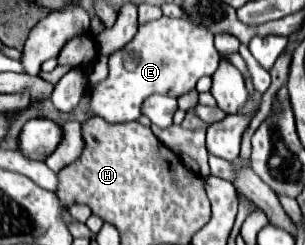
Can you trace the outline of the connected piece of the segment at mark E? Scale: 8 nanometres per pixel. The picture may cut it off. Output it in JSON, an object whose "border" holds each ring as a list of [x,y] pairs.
{"border":[[[167,18],[145,22],[135,38],[109,58],[109,74],[91,92],[91,114],[111,124],[123,124],[141,116],[141,104],[151,94],[179,98],[195,88],[201,76],[211,76],[221,60],[213,46],[213,34],[191,20]]]}

